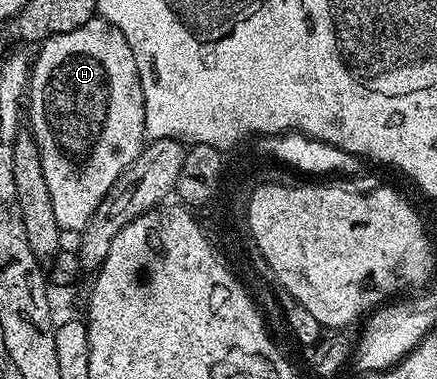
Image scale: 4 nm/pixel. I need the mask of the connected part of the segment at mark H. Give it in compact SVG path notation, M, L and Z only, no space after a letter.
M95 17L89 23L80 25L80 29L72 29L72 33L60 33L59 35L53 35L50 39L42 40L37 51L38 56L36 54L33 56L30 69L28 123L30 119L31 125L29 124L29 126L37 138L38 148L42 151L44 181L48 181L48 193L52 193L52 210L56 213L56 221L63 232L81 233L88 225L92 215L96 213L100 201L104 201L108 189L112 189L116 177L120 177L120 173L124 173L124 169L128 165L132 165L134 158L140 154L144 146L144 140L147 138L146 126L144 125L144 93L140 85L138 66L132 57L132 49L128 49L128 41L124 37L124 33L120 33L120 29L116 29L101 17Z

